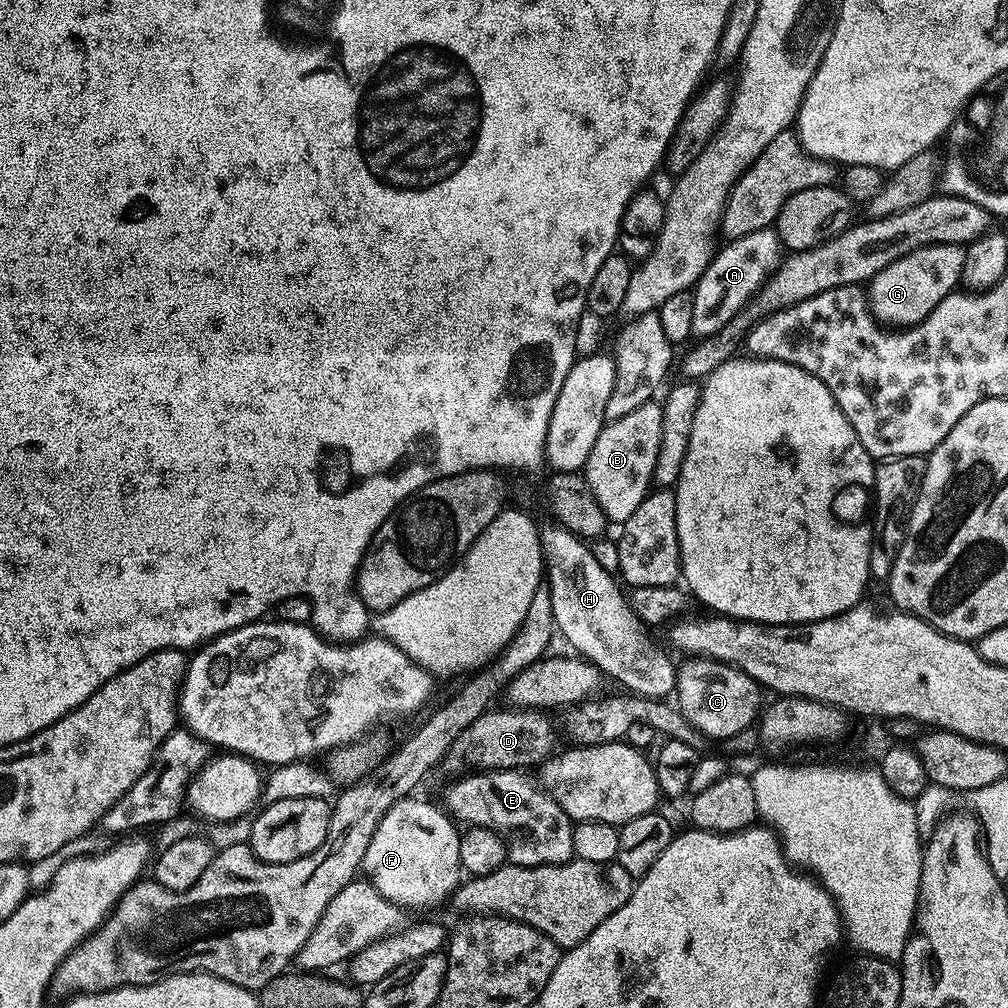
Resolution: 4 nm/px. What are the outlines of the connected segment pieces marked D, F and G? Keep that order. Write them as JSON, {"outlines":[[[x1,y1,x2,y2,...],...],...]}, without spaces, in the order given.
{"outlines":[[[515,706,497,707,482,713,452,744,451,759,469,764,472,770,531,769,531,764,543,765,557,751,556,728,547,711]],[[416,799,399,800,386,810,386,814,378,822,378,826,370,838,370,844,366,846,362,872,368,883,376,887,393,904,426,908,430,904,438,904,444,898,446,900,451,897,462,883,462,869,459,860,461,833,456,832,455,826,457,827,457,825,454,823,453,817,443,807,435,808,428,800]],[[935,244,914,250,886,266,886,270,878,270,872,280,867,281,866,291,868,293,868,306,871,308,876,319,885,326,911,326,925,320,950,293,957,291,961,283,960,275,964,265,964,248,958,244]]]}

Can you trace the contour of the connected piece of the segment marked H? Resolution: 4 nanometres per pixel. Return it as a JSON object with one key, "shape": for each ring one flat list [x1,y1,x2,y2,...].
{"shape":[[549,522,548,525,539,529,540,536,540,553,544,556,544,572,546,573,546,583,550,590,550,603,553,606,553,622,555,624,555,631,562,634,568,639,569,649,575,650,583,659,590,661,592,664,597,664,600,669,604,672,605,677,617,680,622,687,626,688,631,695,634,696,645,696,648,700,662,700,671,697,676,691,676,678,678,675,677,665,672,665,672,660,664,652,656,652,656,648,651,644,650,641,644,637,646,632,645,625,640,623,638,617,632,613,632,608,625,602,623,595,618,594,618,588,616,586,617,577,613,573,602,570,602,566,598,566,598,558,594,558,591,547,585,541,581,540,580,537,576,536,572,532,568,532,565,528,560,527,555,522]]}

